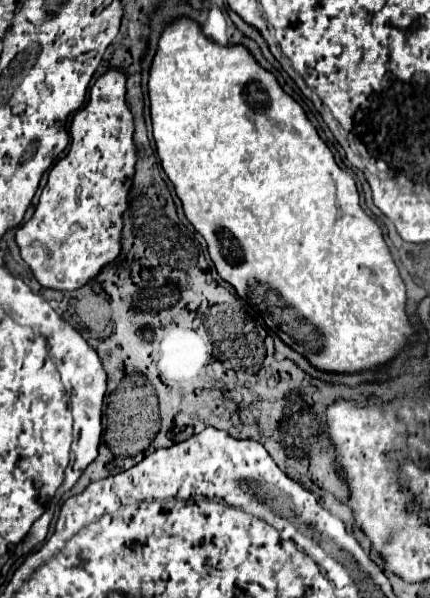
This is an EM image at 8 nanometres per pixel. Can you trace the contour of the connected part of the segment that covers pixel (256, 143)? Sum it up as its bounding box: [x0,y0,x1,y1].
[148,17,412,371]

